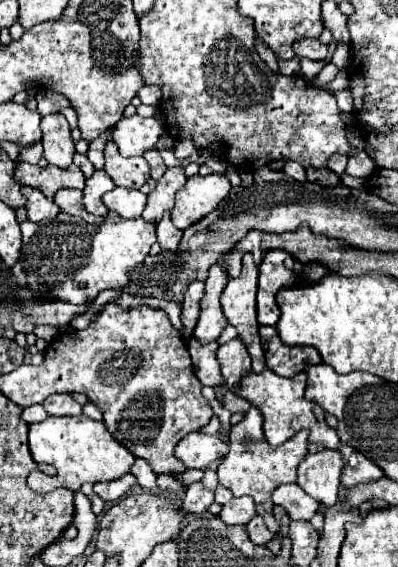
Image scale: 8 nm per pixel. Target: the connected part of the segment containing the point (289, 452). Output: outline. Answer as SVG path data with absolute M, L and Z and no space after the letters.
M250 407L250 411L244 415L244 419L232 427L230 431L230 451L224 457L222 465L218 467L218 483L234 493L234 497L250 495L256 503L258 515L264 517L266 527L276 533L278 531L278 521L272 517L272 491L278 485L284 483L294 483L296 481L296 469L300 461L308 453L308 433L306 429L298 431L292 439L282 443L280 447L270 447L264 439L262 433L262 413L256 407Z

